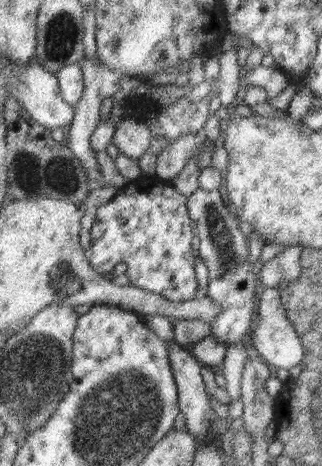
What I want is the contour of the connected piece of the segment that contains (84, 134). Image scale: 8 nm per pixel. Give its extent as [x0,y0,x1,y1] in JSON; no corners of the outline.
[65,58,125,181]

